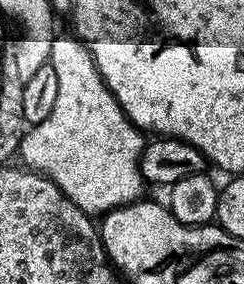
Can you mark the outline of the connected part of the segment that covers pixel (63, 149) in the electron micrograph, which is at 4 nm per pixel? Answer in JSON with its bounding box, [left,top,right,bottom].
[18,37,146,216]

